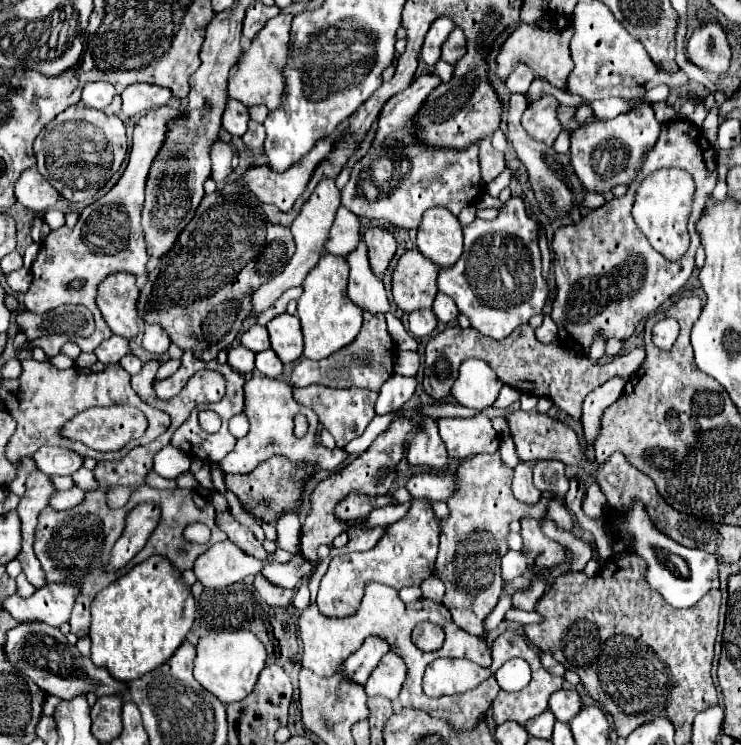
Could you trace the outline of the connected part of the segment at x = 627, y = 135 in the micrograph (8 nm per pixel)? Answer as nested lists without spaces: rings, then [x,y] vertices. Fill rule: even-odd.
[[[648,102],[636,104],[630,112],[624,112],[614,120],[584,124],[570,136],[570,164],[574,168],[574,174],[590,192],[604,194],[618,184],[628,186],[642,168],[646,154],[656,146],[660,126],[662,124],[656,120],[654,110],[650,110]]]

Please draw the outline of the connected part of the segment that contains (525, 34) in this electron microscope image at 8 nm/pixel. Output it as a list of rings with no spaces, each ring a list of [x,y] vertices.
[[[546,12],[544,18],[540,18],[538,22],[532,24],[520,24],[504,42],[504,48],[498,54],[498,74],[502,78],[508,78],[508,74],[514,70],[514,66],[518,62],[524,62],[532,68],[536,78],[544,78],[548,80],[552,86],[562,88],[566,82],[566,74],[570,74],[572,70],[572,58],[570,58],[570,50],[568,50],[568,42],[572,38],[572,24],[570,18],[564,14],[556,14],[556,12]]]

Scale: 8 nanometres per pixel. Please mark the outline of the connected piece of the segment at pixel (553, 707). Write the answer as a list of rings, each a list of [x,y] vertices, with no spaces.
[[[558,690],[550,696],[550,712],[560,722],[570,722],[582,708],[582,700],[576,690]]]

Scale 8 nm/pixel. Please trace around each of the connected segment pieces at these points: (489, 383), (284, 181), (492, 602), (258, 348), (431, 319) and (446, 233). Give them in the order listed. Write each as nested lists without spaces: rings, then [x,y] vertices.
[[[470,358],[460,366],[460,376],[454,382],[452,396],[466,408],[482,410],[494,404],[500,388],[502,380],[496,372],[484,360]]]
[[[336,130],[330,138],[324,138],[322,142],[318,142],[318,146],[314,146],[314,150],[310,150],[310,154],[306,154],[306,158],[298,160],[286,174],[270,174],[270,170],[266,170],[266,164],[262,164],[262,166],[258,166],[258,168],[246,170],[246,172],[236,180],[236,184],[238,184],[240,188],[246,188],[250,194],[254,194],[254,198],[256,198],[258,202],[262,202],[262,204],[272,204],[272,206],[276,206],[278,210],[288,212],[288,210],[294,206],[294,202],[298,200],[298,196],[304,192],[304,188],[306,188],[306,184],[308,184],[308,180],[310,180],[310,174],[314,172],[314,166],[316,166],[318,162],[322,162],[322,158],[326,158],[326,154],[330,152],[330,148],[332,148],[332,144],[334,144],[334,140],[336,140],[338,136],[340,136],[340,130]]]
[[[498,452],[476,454],[464,460],[456,470],[456,490],[448,500],[450,514],[440,520],[440,550],[434,574],[444,582],[444,606],[450,610],[456,626],[468,634],[484,638],[482,620],[494,610],[502,594],[500,560],[508,552],[506,536],[510,522],[522,518],[542,518],[546,514],[550,492],[542,492],[536,504],[524,504],[512,494],[514,468],[506,466]]]
[[[252,326],[250,330],[246,330],[242,336],[240,336],[240,344],[252,352],[262,352],[266,348],[270,348],[270,342],[268,342],[268,332],[264,326]]]
[[[416,310],[416,312],[410,314],[408,322],[410,322],[408,328],[410,328],[410,332],[416,338],[430,336],[436,330],[436,326],[438,326],[438,320],[436,320],[436,316],[434,316],[432,310]]]
[[[446,208],[426,210],[416,234],[416,248],[440,268],[454,266],[462,256],[462,226]]]

